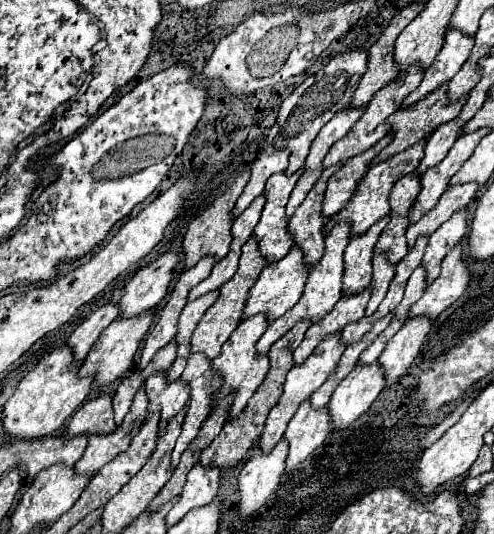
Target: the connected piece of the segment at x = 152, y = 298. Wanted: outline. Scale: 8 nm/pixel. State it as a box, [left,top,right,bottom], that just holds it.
[119,253,179,319]

